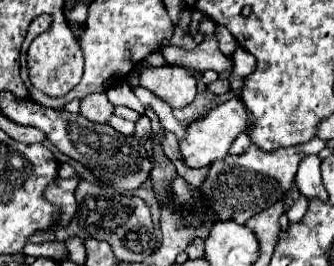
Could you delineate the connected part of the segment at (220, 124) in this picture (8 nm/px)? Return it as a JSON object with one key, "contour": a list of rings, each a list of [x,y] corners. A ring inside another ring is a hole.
{"contour":[[[235,97],[235,99],[229,99],[221,105],[217,105],[215,109],[211,109],[207,113],[207,117],[203,117],[199,121],[193,121],[189,125],[187,137],[181,141],[181,153],[183,153],[185,163],[189,167],[197,169],[197,167],[211,165],[217,159],[223,159],[227,155],[231,143],[243,131],[247,131],[247,107],[245,107],[245,103],[239,97]]]}

